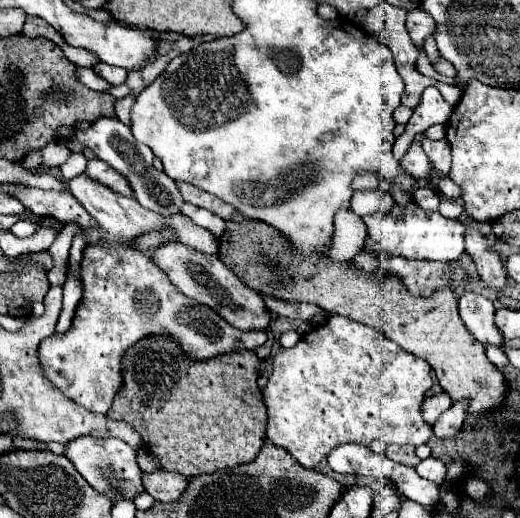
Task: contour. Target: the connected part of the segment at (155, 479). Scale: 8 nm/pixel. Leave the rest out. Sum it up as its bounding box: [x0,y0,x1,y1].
[142,470,188,502]

